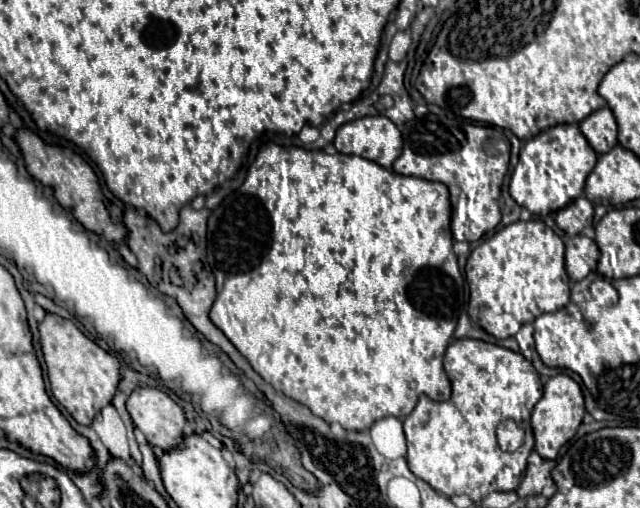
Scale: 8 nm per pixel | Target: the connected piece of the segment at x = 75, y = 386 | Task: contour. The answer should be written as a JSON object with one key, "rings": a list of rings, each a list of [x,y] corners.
{"rings":[[[45,313],[45,319],[39,323],[39,341],[53,397],[73,415],[77,423],[91,425],[97,411],[109,405],[117,391],[121,367],[117,357],[109,355],[105,349],[85,337],[75,323],[67,323],[67,319],[53,313]]]}

